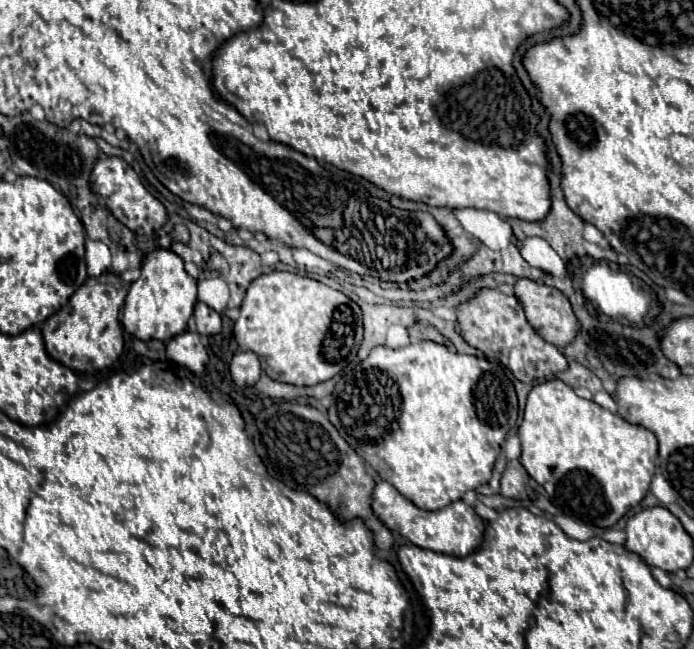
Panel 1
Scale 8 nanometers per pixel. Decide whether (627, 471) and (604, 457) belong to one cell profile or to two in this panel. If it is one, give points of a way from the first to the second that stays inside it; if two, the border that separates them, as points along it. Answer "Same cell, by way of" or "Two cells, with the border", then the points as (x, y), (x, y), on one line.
Same cell, by way of (615, 481)

